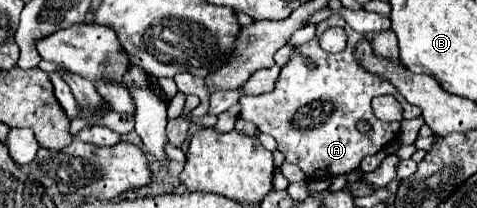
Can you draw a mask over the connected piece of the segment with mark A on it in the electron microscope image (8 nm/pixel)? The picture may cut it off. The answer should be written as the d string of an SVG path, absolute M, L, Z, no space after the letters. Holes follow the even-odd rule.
M341 16L329 18L329 28L341 26L347 32L347 48L339 54L329 54L321 50L317 38L297 46L297 56L293 56L283 68L273 92L261 96L243 96L241 104L241 118L253 122L261 132L271 134L277 140L279 152L285 156L287 162L297 164L307 178L333 178L339 174L347 174L359 168L361 160L369 154L377 154L389 142L397 140L399 136L399 122L381 122L375 118L371 100L381 94L391 94L403 106L403 118L417 118L421 116L419 108L409 104L399 90L387 80L377 74L365 70L359 60L355 60L355 44L359 40L369 40L375 56L389 58L399 62L398 41L392 30L385 32L355 32ZM365 120L371 130L359 132L357 124Z

